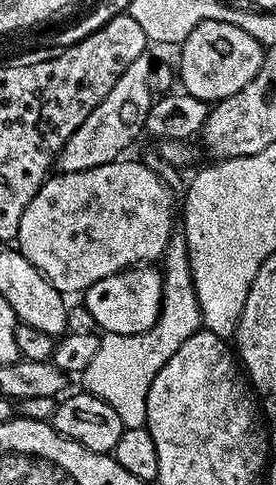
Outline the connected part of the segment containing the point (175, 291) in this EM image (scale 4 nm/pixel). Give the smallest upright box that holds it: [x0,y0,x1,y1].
[81,229,202,428]

